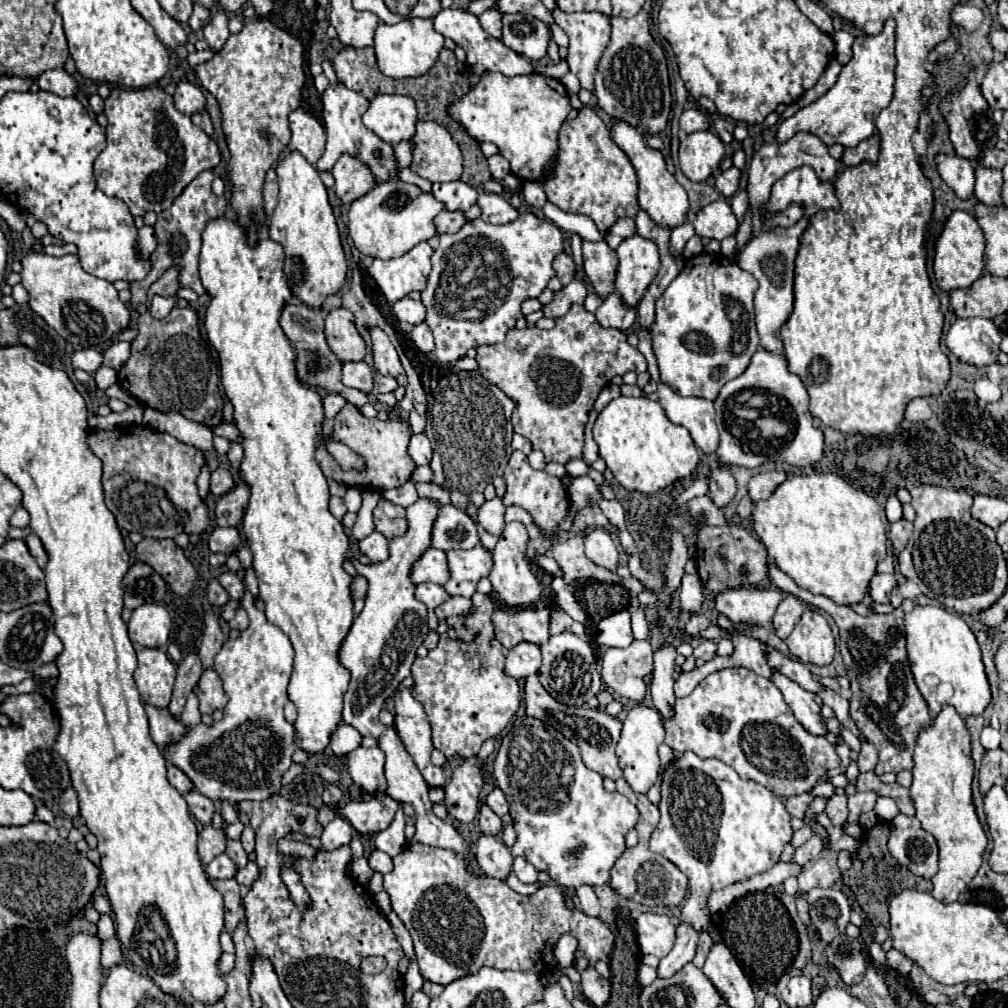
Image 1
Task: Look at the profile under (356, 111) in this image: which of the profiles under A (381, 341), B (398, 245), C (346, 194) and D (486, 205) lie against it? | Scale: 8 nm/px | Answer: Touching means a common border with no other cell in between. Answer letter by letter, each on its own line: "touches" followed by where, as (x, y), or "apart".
A: apart
B: touches (385, 181)
C: touches (358, 160)
D: apart

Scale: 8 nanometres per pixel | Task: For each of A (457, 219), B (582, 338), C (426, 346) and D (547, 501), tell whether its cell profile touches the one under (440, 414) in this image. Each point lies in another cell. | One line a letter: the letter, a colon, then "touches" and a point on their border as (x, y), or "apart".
A: apart
B: touches (504, 394)
C: apart
D: touches (506, 463)

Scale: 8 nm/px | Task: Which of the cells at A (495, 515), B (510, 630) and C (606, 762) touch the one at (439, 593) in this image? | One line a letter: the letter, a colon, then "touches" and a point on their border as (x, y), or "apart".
A: apart
B: apart
C: apart

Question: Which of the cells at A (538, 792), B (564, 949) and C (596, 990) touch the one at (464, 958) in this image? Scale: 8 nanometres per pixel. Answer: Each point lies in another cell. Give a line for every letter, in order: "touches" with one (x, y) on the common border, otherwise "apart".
A: touches (560, 886)
B: touches (556, 943)
C: touches (586, 957)

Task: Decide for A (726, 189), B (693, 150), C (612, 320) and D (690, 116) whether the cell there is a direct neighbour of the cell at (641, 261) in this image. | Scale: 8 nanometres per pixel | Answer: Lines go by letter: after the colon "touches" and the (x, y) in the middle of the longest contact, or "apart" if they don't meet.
A: apart
B: apart
C: touches (622, 299)
D: apart

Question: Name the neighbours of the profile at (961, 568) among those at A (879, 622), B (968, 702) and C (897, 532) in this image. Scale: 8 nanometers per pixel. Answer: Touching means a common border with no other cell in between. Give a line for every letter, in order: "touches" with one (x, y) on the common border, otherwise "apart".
A: apart
B: touches (949, 609)
C: touches (909, 539)

